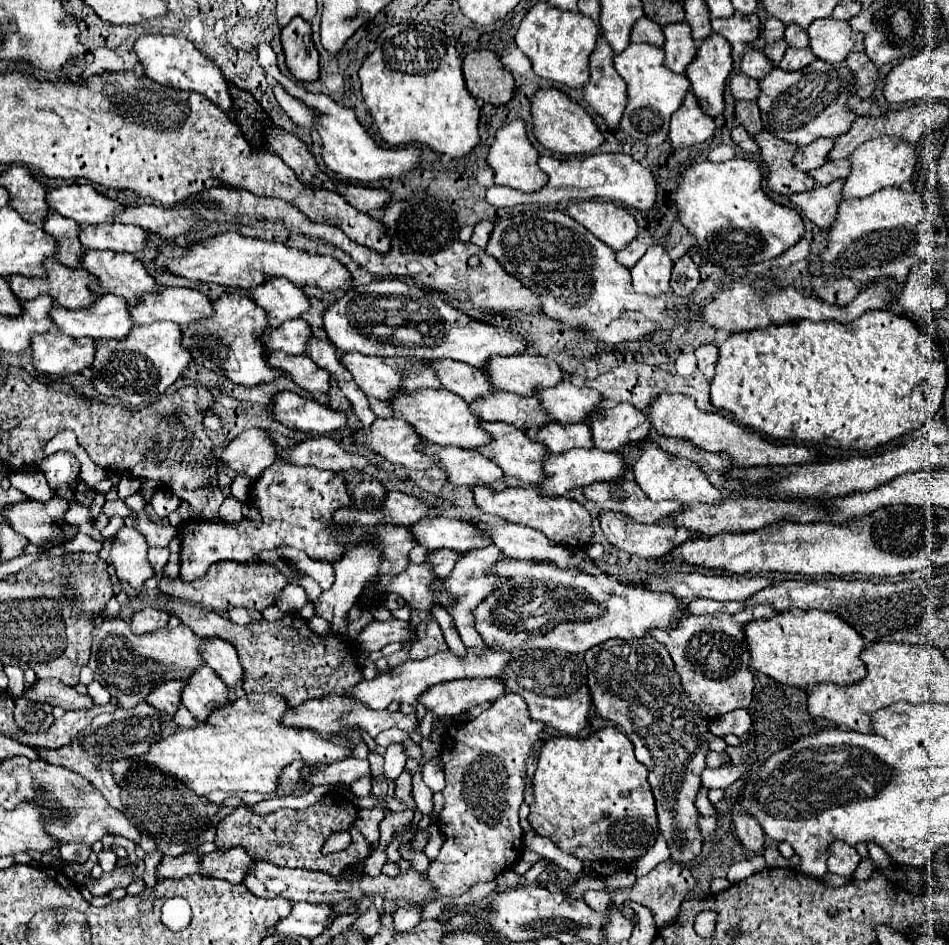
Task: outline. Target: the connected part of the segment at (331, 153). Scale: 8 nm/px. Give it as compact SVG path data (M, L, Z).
M261 44L257 48L257 52L259 52L259 64L263 66L263 70L269 76L273 76L287 90L287 94L301 100L311 112L315 112L315 126L313 128L321 138L321 158L331 172L341 174L345 180L371 184L375 180L383 180L383 178L403 176L405 172L413 170L419 164L419 150L415 146L403 146L403 148L397 148L397 150L377 146L373 142L373 138L363 130L363 126L359 124L359 120L357 120L357 116L351 108L343 108L343 106L335 104L325 94L311 94L303 86L299 86L299 84L291 82L287 76L283 76L277 68L277 56L275 56L271 46Z

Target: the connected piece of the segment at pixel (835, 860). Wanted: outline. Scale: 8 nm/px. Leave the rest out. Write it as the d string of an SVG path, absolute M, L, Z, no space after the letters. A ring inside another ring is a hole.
M835 842L831 844L829 848L829 872L831 874L837 874L837 876L845 876L845 878L851 878L857 864L861 862L861 856L857 854L857 850L845 842Z

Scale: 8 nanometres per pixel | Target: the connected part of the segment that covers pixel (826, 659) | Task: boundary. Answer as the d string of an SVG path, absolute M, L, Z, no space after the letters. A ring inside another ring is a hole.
M785 610L773 618L765 620L753 620L745 626L745 640L751 654L751 670L771 676L773 680L797 688L813 688L821 682L833 682L833 684L855 684L865 678L865 664L861 662L859 654L865 648L863 638L845 624L837 614L823 612L823 610Z

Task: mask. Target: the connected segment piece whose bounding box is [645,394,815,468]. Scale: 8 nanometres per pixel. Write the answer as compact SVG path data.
M659 394L651 400L647 408L647 420L651 428L663 436L673 436L681 440L689 440L695 446L707 450L707 452L723 452L731 458L735 466L789 466L789 464L805 464L815 458L815 452L805 446L795 444L773 444L767 440L761 440L757 432L749 432L747 428L741 428L733 424L731 420L723 418L721 414L707 414L697 408L695 400L683 394Z

